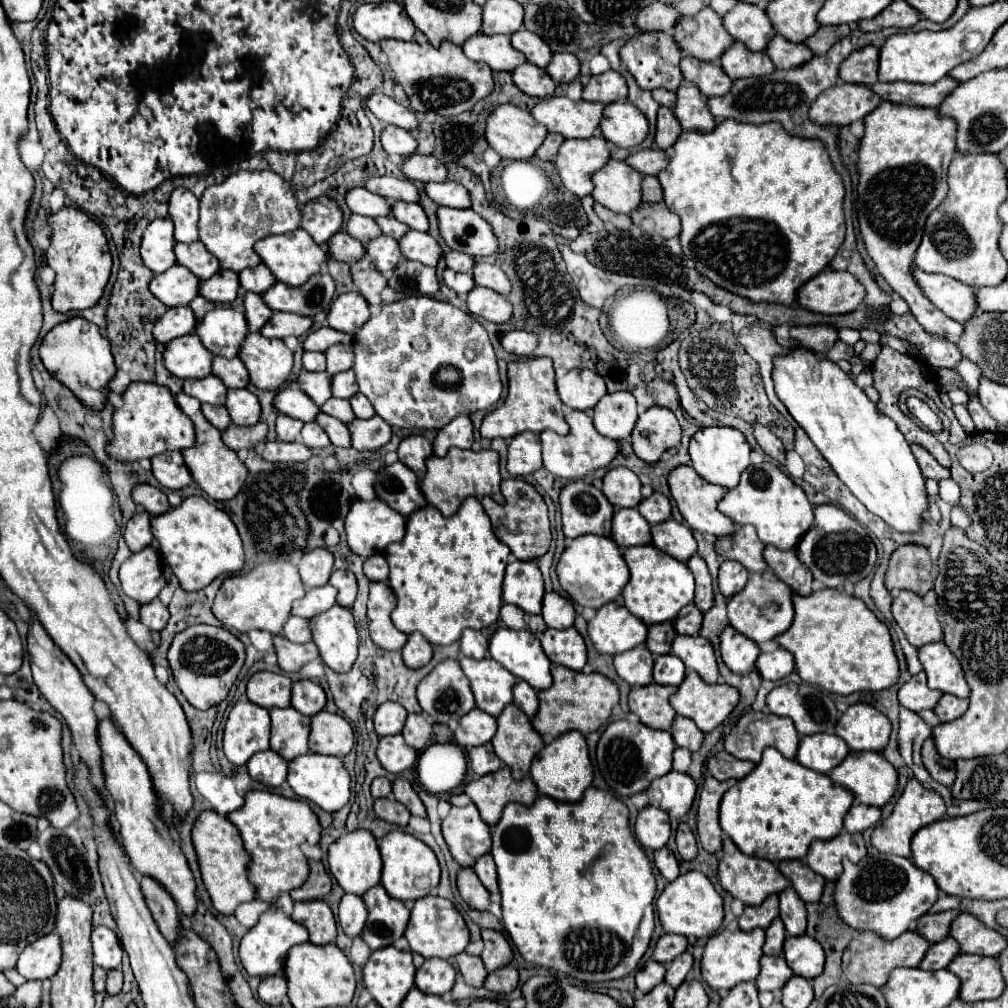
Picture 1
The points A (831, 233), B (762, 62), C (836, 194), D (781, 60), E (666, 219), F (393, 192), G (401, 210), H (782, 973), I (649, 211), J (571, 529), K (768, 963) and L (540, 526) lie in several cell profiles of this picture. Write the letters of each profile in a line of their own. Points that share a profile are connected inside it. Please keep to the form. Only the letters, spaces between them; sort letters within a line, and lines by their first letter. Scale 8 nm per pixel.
A C
B
D
E I
F
G
H K
J
L

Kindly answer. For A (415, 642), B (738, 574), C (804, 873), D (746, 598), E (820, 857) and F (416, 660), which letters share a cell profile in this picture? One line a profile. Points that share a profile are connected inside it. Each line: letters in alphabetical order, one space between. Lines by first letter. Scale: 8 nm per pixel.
A F
B
C
D
E

